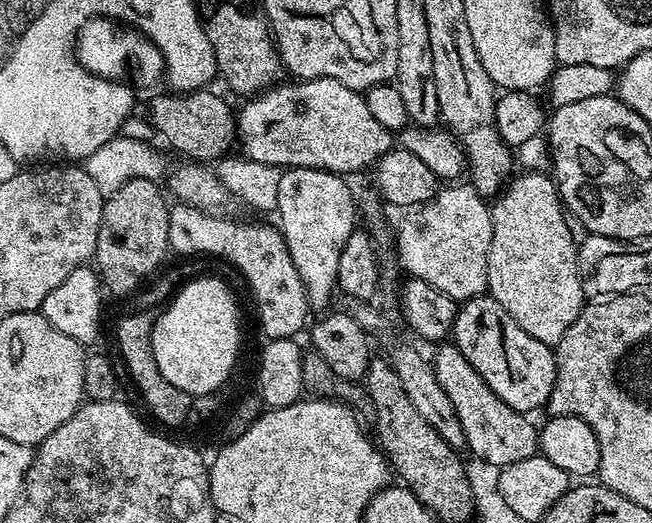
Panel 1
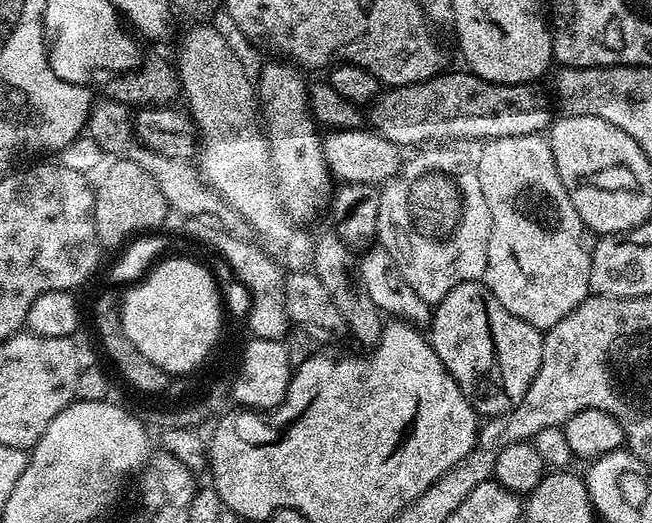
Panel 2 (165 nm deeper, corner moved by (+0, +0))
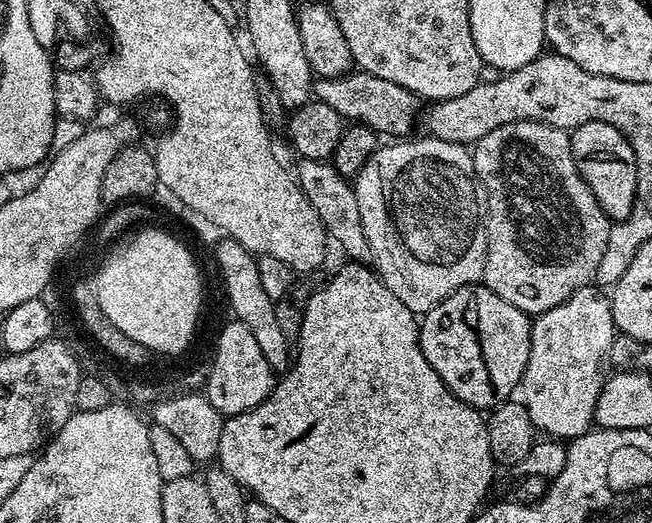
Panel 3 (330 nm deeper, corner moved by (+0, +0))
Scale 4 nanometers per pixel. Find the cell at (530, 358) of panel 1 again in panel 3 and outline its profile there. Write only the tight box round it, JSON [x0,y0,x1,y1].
[418,282,532,410]

